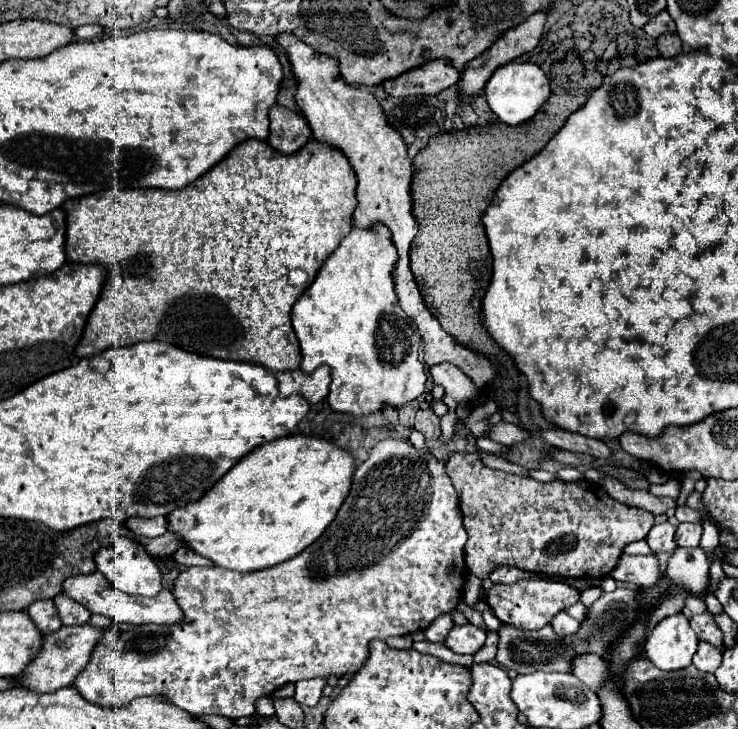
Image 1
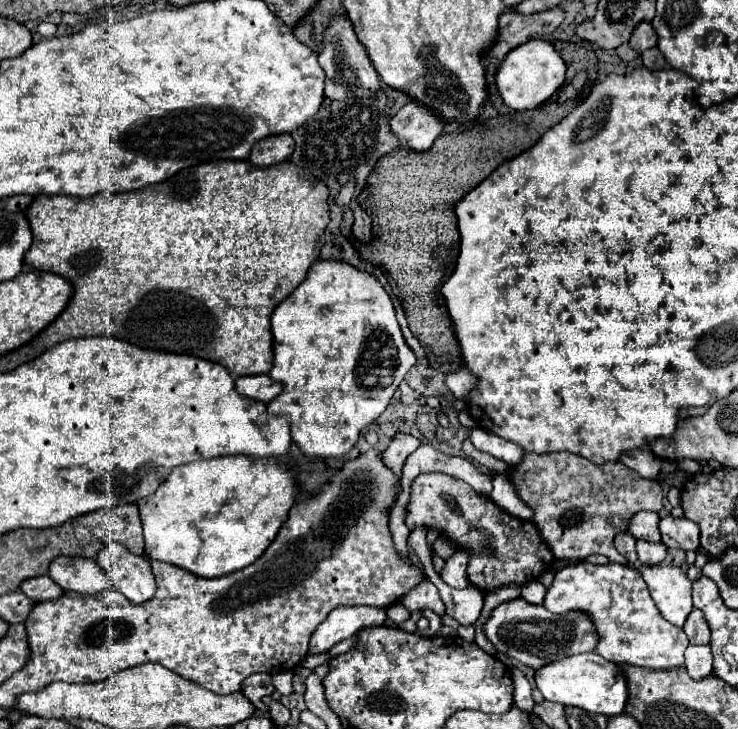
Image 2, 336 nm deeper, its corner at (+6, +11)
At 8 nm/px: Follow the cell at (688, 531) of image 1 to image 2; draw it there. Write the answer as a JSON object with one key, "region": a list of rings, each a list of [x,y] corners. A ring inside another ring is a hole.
{"region":[[[664,516],[660,520],[660,534],[662,542],[668,548],[680,548],[680,550],[696,550],[700,548],[700,530],[698,526],[688,520],[688,518],[674,518],[674,516]]]}

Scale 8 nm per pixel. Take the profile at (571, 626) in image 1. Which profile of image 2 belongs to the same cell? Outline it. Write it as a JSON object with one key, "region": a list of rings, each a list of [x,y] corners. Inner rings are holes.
{"region":[[[578,562],[554,574],[554,582],[544,596],[544,608],[554,614],[580,610],[592,620],[598,644],[596,652],[616,664],[644,666],[650,670],[670,670],[684,666],[688,638],[682,628],[670,624],[658,612],[638,570],[622,564]]]}

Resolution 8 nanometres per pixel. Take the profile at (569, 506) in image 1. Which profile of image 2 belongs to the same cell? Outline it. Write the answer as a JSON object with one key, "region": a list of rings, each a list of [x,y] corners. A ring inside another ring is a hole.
{"region":[[[552,452],[552,454],[542,454],[542,456],[524,454],[524,460],[518,466],[510,468],[508,478],[514,484],[518,496],[522,496],[522,500],[534,508],[536,516],[532,518],[532,522],[536,524],[536,528],[540,528],[540,536],[546,540],[548,548],[552,548],[552,554],[558,560],[570,560],[570,558],[584,560],[592,554],[602,554],[610,562],[628,564],[628,560],[622,554],[618,554],[618,550],[614,548],[612,544],[614,536],[628,530],[628,522],[636,512],[662,510],[664,494],[662,494],[660,482],[636,478],[634,472],[626,468],[622,462],[606,462],[598,466],[572,452]]]}

